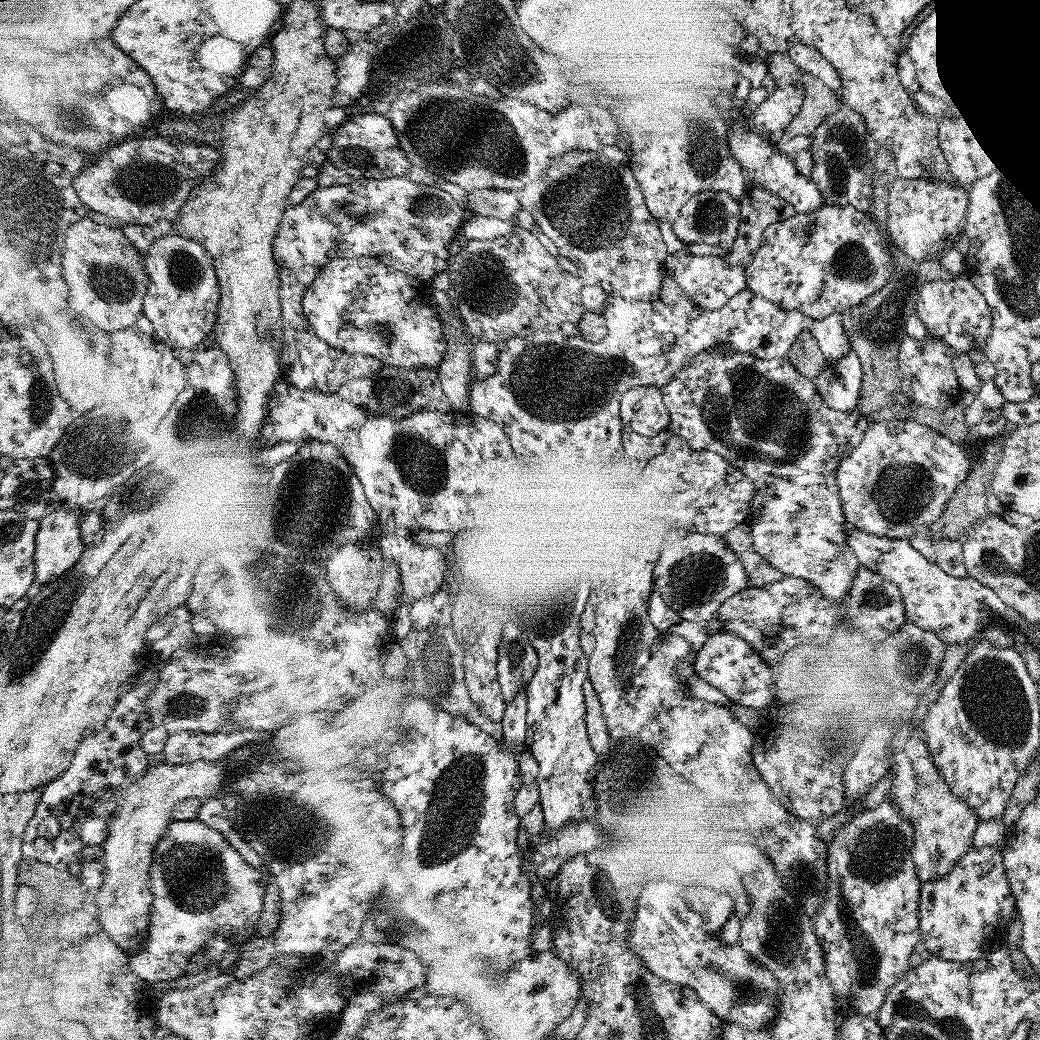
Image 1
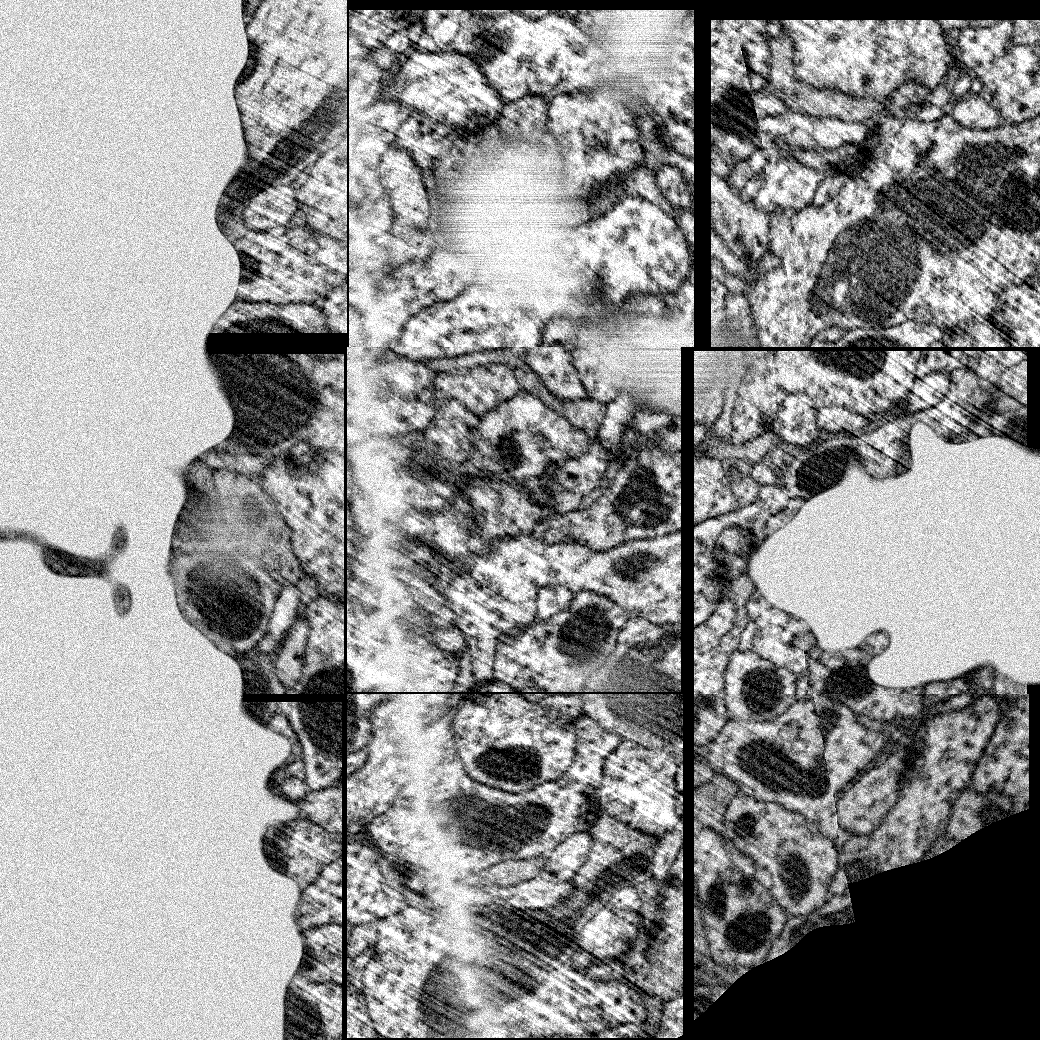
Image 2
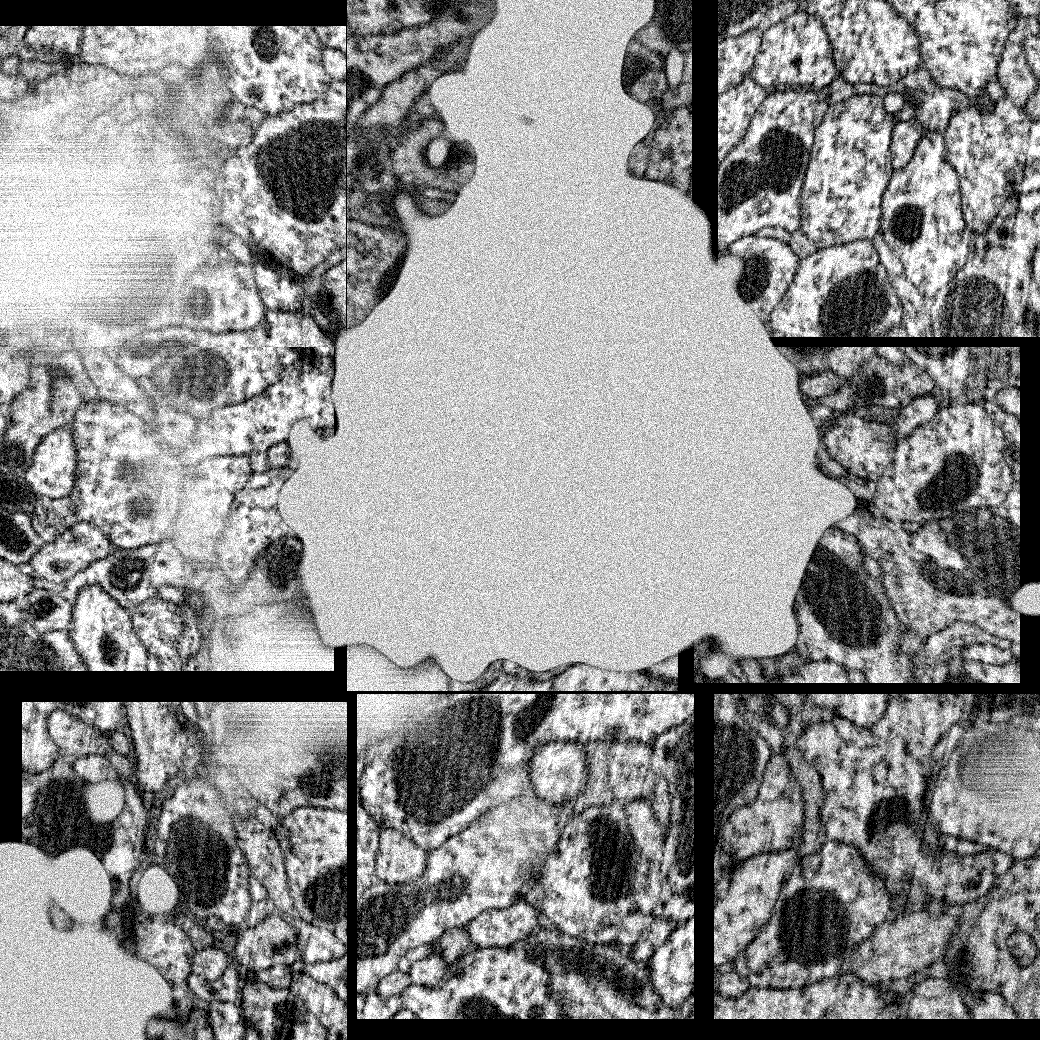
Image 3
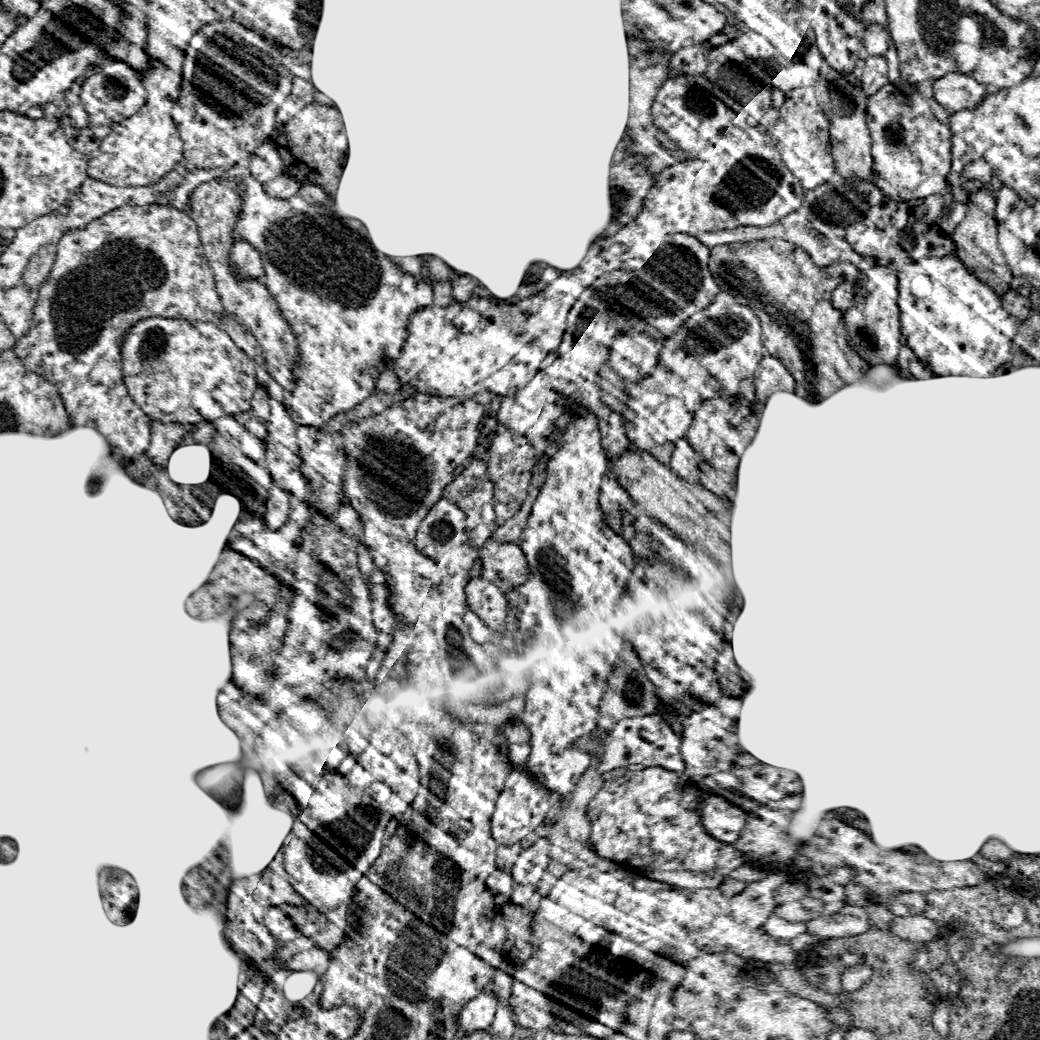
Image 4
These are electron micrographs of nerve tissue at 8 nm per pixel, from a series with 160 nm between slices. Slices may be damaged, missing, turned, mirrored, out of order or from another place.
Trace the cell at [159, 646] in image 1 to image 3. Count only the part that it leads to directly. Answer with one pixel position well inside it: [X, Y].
[505, 928]

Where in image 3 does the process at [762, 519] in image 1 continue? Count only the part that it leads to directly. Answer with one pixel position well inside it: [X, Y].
[382, 285]

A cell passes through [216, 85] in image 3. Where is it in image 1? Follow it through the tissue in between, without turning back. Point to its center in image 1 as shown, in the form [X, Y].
[842, 157]

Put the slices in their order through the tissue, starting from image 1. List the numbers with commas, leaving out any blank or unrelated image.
1, 4, 2, 3

